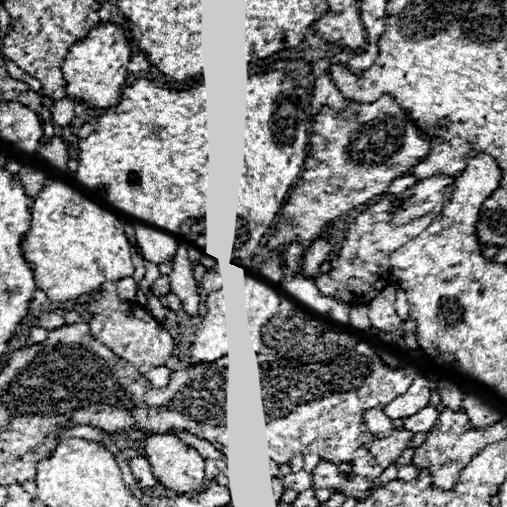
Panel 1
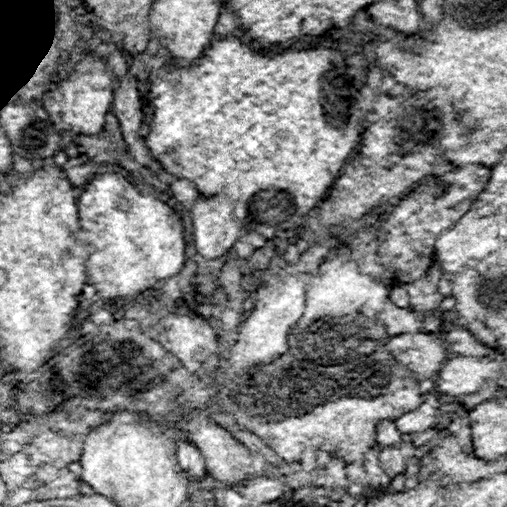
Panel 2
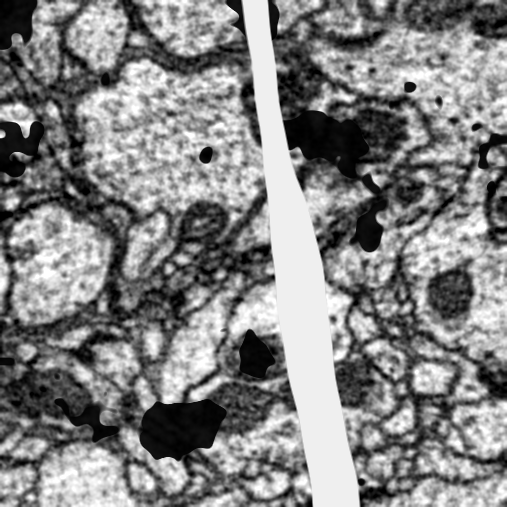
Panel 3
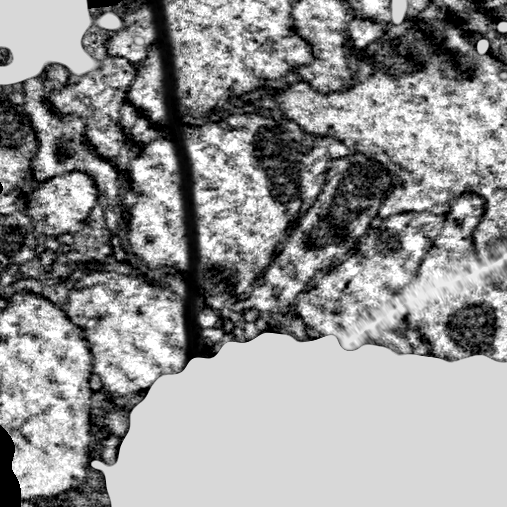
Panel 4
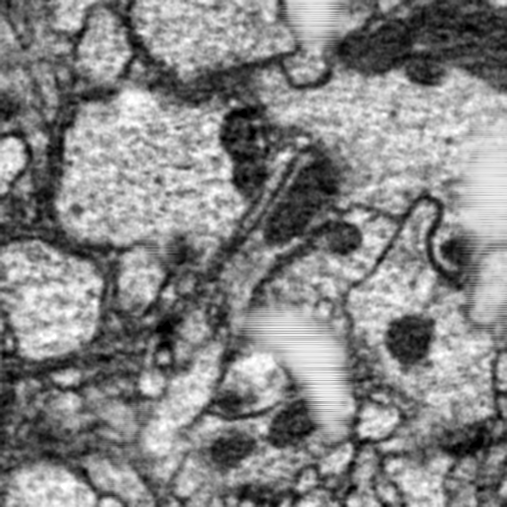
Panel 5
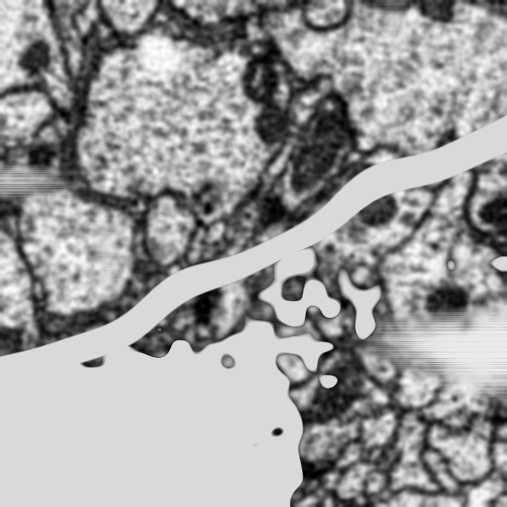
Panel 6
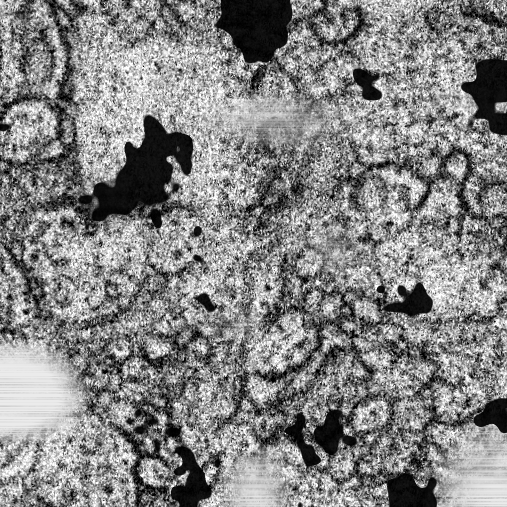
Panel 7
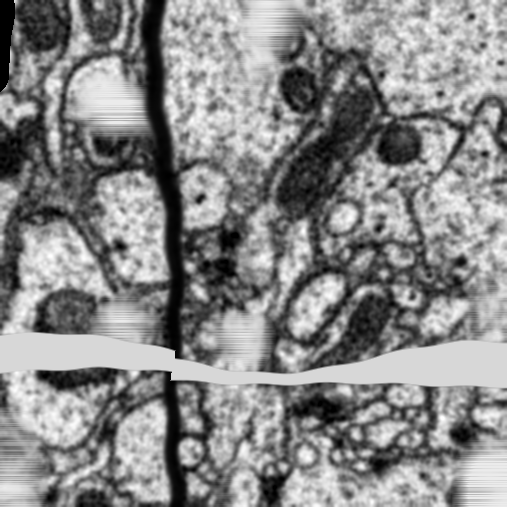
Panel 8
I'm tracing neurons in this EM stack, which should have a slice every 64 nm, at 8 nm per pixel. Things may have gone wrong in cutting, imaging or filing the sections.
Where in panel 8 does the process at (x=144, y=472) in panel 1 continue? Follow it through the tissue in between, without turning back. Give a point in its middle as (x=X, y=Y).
(x=189, y=452)

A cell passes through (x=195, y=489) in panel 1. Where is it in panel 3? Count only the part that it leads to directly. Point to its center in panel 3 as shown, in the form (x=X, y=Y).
(x=173, y=473)

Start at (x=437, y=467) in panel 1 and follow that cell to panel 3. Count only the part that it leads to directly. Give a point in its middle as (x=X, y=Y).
(x=436, y=458)

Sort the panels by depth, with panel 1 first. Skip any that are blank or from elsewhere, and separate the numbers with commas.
1, 2, 3, 4, 5, 6, 7, 8

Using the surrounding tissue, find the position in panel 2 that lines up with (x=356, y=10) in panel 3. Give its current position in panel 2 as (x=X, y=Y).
(x=412, y=4)

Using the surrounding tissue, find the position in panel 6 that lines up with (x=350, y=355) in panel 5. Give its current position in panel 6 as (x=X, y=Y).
(x=388, y=320)

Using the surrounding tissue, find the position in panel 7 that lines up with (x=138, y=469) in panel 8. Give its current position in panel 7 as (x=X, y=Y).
(x=64, y=480)

